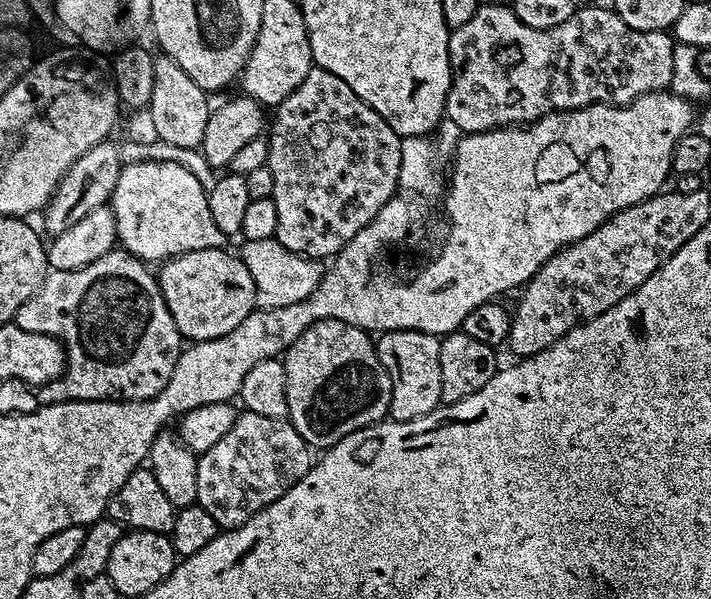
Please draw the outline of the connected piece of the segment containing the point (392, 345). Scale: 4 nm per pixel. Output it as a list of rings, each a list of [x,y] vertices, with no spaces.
[[[414,330],[382,332],[375,337],[376,353],[390,374],[390,406],[388,416],[394,420],[413,420],[441,407],[442,369],[438,362],[441,337]]]

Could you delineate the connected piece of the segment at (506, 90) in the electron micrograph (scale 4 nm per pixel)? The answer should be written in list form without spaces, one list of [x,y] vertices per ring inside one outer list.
[[[481,3],[466,26],[451,29],[448,57],[452,63],[452,85],[444,103],[447,119],[464,134],[486,132],[493,128],[523,126],[547,116],[553,110],[585,108],[591,104],[628,104],[647,92],[668,90],[674,71],[674,40],[668,32],[634,30],[622,22],[611,7],[577,7],[576,13],[562,26],[534,30],[518,22],[511,7]]]

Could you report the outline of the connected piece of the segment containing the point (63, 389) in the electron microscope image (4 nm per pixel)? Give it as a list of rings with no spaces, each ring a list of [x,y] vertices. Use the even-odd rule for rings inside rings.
[[[113,250],[78,270],[49,271],[42,287],[17,310],[14,323],[22,330],[52,336],[64,348],[64,373],[59,380],[35,389],[37,405],[75,400],[152,400],[170,382],[182,351],[182,337],[162,298],[160,281],[148,268],[139,256]]]

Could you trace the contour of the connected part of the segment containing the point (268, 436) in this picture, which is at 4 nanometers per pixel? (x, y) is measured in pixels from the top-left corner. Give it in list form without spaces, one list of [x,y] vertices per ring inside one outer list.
[[[241,411],[229,432],[210,450],[199,453],[196,503],[214,517],[220,529],[237,528],[270,506],[270,502],[282,498],[290,486],[310,471],[313,463],[307,442],[287,418],[266,418],[266,414]]]

